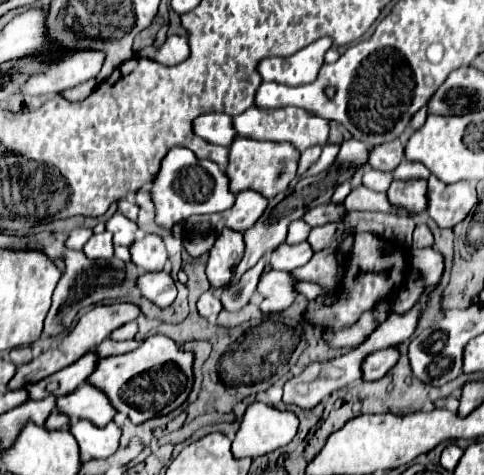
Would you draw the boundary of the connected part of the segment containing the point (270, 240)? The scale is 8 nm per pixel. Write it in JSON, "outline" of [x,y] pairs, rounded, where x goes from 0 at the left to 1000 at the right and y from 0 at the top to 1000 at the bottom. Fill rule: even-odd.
{"outline":[[[721,293],[721,297],[709,297],[705,305],[705,318],[696,326],[696,339],[676,356],[667,360],[663,368],[651,368],[651,373],[626,373],[610,385],[610,394],[601,394],[597,402],[585,402],[576,406],[572,415],[564,415],[556,423],[556,436],[548,444],[548,453],[539,453],[539,461],[531,461],[531,469],[510,482],[502,491],[506,499],[506,533],[502,533],[502,545],[481,562],[481,600],[498,587],[498,579],[519,566],[539,541],[548,537],[560,537],[593,499],[593,474],[610,461],[622,461],[643,436],[655,436],[655,432],[671,432],[684,423],[684,411],[688,411],[688,398],[709,385],[709,381],[721,381],[721,373],[729,368],[729,352],[738,352],[738,343],[754,343],[758,339],[758,305],[738,297],[738,293]]]}

